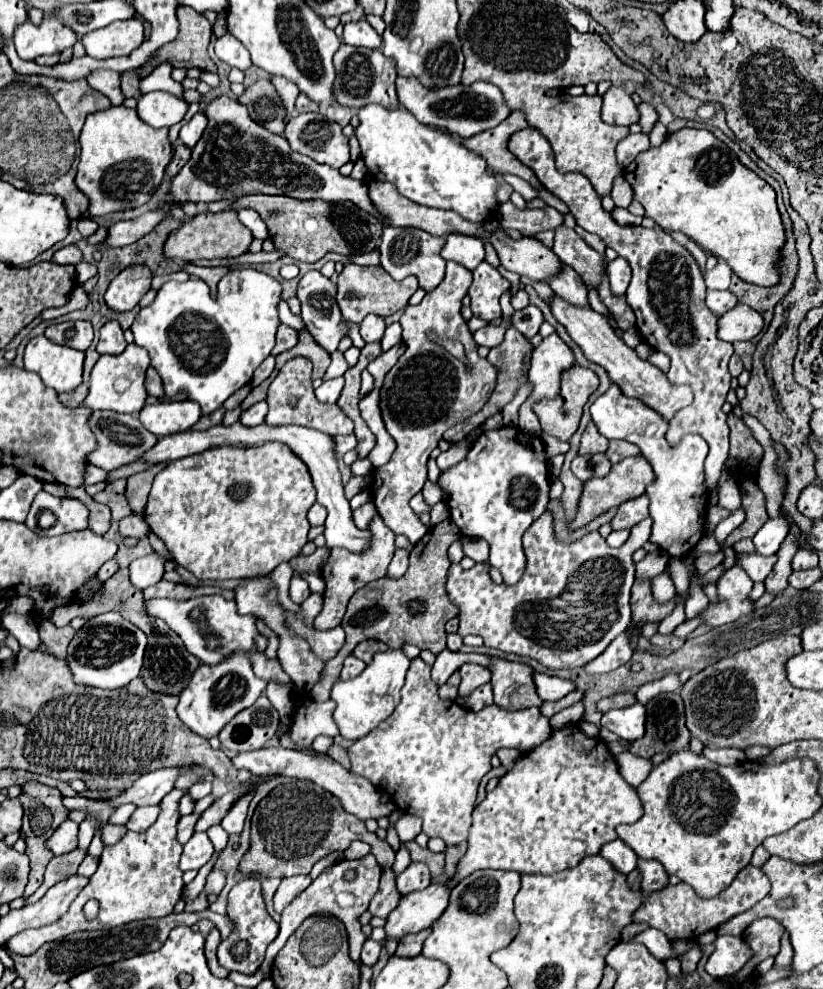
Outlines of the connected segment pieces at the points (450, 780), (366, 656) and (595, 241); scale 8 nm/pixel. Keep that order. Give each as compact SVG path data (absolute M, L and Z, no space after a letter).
M422 658L412 660L406 684L402 686L402 700L378 728L374 728L368 736L356 740L348 750L352 760L352 772L368 778L380 792L386 792L400 812L408 812L422 818L422 832L442 838L448 846L456 846L468 838L468 830L472 824L472 810L478 796L478 786L482 776L492 768L490 758L500 748L514 750L532 750L544 738L550 736L550 720L540 714L538 708L526 710L502 710L500 706L486 706L480 712L466 710L454 700L442 700L438 696L438 686L430 678L430 666L422 662Z
M364 640L364 642L360 642L360 644L352 650L352 654L354 654L356 658L364 660L364 662L370 662L376 652L384 652L386 648L388 648L388 646L384 646L384 642L378 642L378 640Z
M576 226L574 230L591 248L598 251L605 258L606 244L599 236L590 234L579 226Z

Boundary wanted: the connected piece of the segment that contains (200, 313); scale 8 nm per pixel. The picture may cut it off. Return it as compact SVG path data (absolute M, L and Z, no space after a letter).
M230 270L216 286L210 290L200 278L190 278L188 282L166 282L156 300L142 308L132 324L134 342L148 350L152 366L160 374L166 390L166 398L172 398L178 392L186 392L190 400L198 402L202 414L218 410L226 398L230 398L238 388L246 386L252 380L254 370L268 358L274 348L278 320L278 302L282 286L272 276L260 270Z

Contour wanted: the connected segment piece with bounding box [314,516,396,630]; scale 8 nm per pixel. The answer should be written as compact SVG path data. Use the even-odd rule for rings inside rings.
M380 516L372 518L372 526L368 526L368 530L372 532L368 550L364 550L364 552L350 552L350 550L344 550L344 548L332 548L330 550L328 562L324 562L324 566L320 570L320 576L326 582L326 590L324 590L322 612L316 616L316 622L314 622L316 630L332 630L332 628L336 628L342 622L346 606L348 606L348 600L354 596L354 592L360 590L362 586L366 586L368 582L386 576L388 564L390 564L392 554L396 550L394 534L392 534L392 530L388 530L388 526L384 526Z

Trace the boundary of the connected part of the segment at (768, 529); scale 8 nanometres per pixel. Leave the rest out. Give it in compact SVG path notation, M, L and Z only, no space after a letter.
M784 516L768 518L764 522L764 526L752 538L756 552L762 554L762 556L774 554L780 548L780 544L784 542L784 538L788 536L788 530L790 530L790 526L788 526L788 520Z

